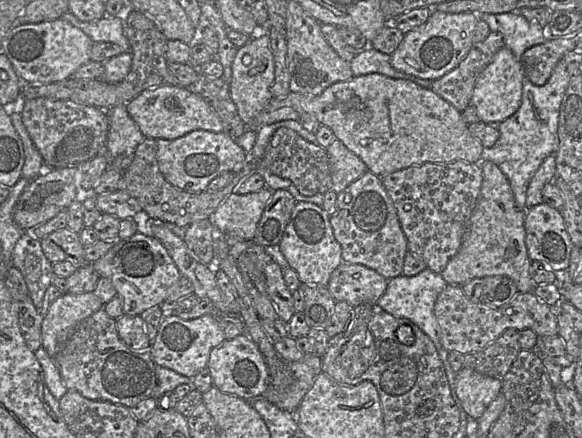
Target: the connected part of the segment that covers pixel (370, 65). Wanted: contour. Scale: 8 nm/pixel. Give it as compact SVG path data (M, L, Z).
M373 47L361 51L350 62L354 76L379 73L393 79L407 79L423 88L430 88L431 80L420 79L394 69L390 63L390 55L382 53Z

